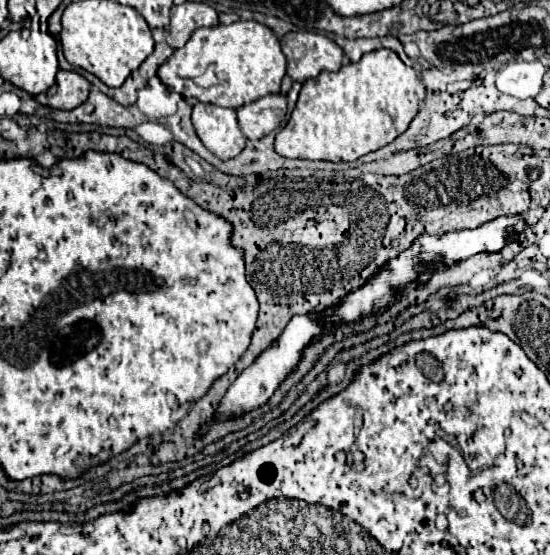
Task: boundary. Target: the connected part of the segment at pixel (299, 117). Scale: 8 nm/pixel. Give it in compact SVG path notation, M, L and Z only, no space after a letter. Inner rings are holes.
M383 48L369 52L359 62L345 64L339 72L321 72L317 78L311 78L303 84L287 126L275 136L275 150L283 158L353 162L391 144L399 134L403 134L417 116L423 100L425 84L419 72L403 64L403 60L393 50Z

